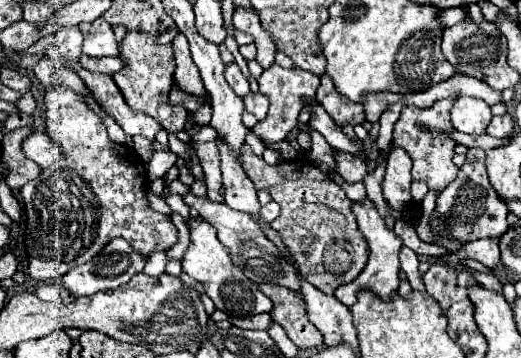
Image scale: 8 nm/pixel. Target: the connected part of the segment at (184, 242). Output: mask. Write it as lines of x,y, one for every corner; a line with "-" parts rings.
173,212
172,221
178,230
178,242
166,251
166,258
167,261
171,259
181,261
190,245
189,228
183,217
177,212

